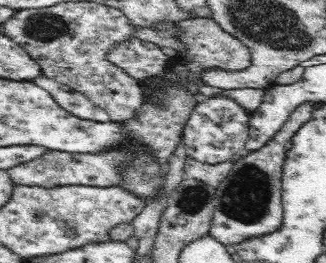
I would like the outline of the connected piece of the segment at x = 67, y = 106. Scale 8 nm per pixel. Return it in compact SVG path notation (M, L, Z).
M43 75L32 82L50 92L58 105L73 116L95 122L111 121L109 115L100 106L93 105L86 95L69 89L68 86L57 82L56 79L50 79Z

